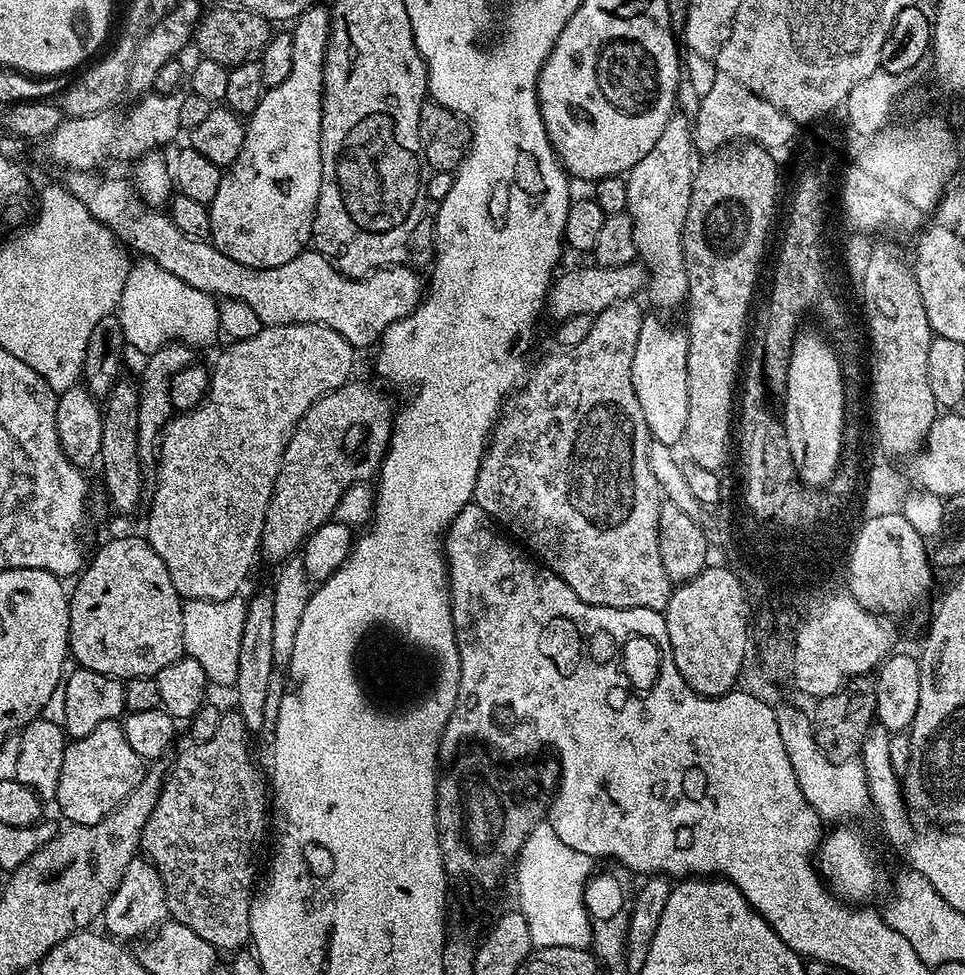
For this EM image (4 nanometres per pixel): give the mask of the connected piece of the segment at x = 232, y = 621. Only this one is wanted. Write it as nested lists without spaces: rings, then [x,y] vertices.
[[[237,594],[231,596],[228,600],[189,600],[184,604],[182,610],[182,642],[184,643],[184,655],[194,658],[194,662],[198,662],[198,666],[202,666],[202,670],[206,670],[206,678],[209,685],[216,686],[221,684],[222,687],[231,689],[238,678],[238,646],[242,646],[242,622],[246,622],[246,600],[243,595]]]

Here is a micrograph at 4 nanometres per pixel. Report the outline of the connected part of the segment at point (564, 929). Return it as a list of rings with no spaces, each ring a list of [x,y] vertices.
[[[538,822],[524,840],[524,846],[514,866],[518,910],[526,918],[531,942],[535,949],[550,946],[574,946],[585,948],[591,945],[594,926],[591,915],[585,909],[585,886],[594,869],[593,857],[571,850],[558,838],[551,822]]]

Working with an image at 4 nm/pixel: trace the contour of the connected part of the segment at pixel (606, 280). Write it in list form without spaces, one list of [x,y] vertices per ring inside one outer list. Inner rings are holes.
[[[633,262],[613,268],[591,267],[576,268],[573,272],[561,271],[555,277],[551,288],[548,289],[546,312],[547,315],[552,315],[556,322],[568,321],[576,315],[590,315],[595,318],[602,310],[620,304],[624,300],[639,297],[639,292],[643,293],[647,289],[648,270],[643,263]]]

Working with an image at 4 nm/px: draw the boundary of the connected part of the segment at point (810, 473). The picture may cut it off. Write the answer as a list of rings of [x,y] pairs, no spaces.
[[[801,331],[789,360],[788,383],[782,391],[782,419],[796,474],[804,485],[825,486],[840,464],[844,448],[844,381],[837,349],[816,332]]]

